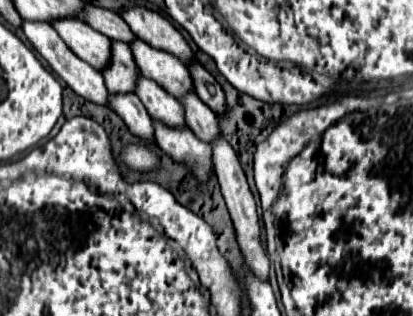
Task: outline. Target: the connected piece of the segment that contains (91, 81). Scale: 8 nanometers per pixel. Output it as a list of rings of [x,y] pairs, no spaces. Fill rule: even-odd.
[[[23,20],[23,32],[27,36],[27,40],[33,44],[33,48],[49,62],[49,66],[53,68],[53,72],[59,74],[59,78],[79,96],[83,96],[85,100],[91,100],[95,104],[107,104],[107,88],[103,82],[103,76],[91,68],[85,60],[81,60],[79,56],[75,56],[71,52],[71,48],[67,48],[67,44],[59,38],[59,34],[55,32],[55,28],[49,22],[31,22],[31,20]]]

